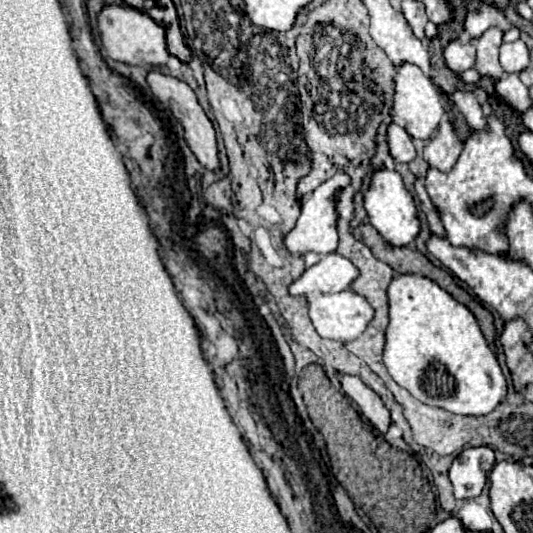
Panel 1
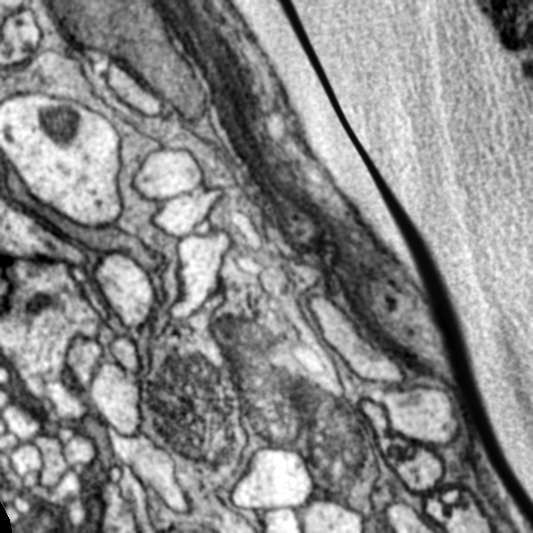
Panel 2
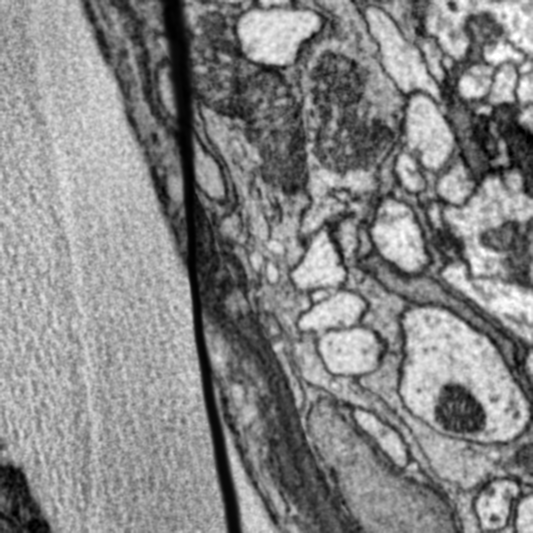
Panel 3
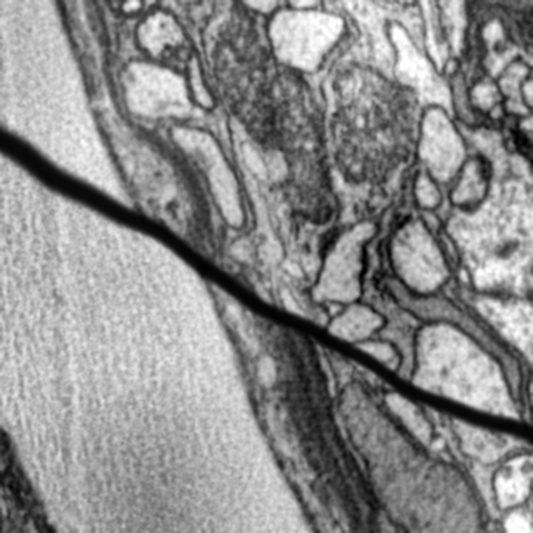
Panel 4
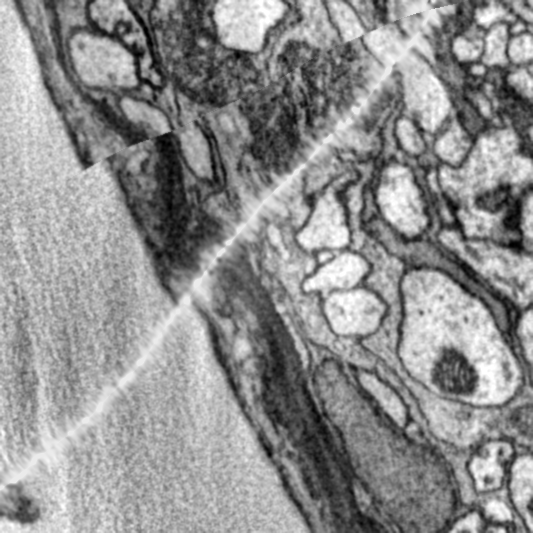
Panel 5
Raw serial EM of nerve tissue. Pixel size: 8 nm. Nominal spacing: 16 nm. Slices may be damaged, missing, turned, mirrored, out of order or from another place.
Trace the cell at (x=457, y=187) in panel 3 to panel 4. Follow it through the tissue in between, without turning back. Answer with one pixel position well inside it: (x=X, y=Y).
(x=472, y=186)

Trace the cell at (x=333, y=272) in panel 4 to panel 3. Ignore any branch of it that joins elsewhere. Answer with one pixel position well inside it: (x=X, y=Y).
(x=323, y=268)

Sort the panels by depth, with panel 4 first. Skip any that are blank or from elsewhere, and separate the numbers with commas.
4, 2, 1, 5, 3

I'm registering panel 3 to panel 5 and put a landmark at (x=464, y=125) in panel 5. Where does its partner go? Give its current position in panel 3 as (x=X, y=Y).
(x=469, y=163)

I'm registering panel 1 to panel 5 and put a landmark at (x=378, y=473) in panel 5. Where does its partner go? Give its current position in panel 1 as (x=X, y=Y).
(x=358, y=478)

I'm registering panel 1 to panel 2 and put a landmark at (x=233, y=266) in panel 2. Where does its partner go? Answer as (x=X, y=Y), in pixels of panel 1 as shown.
(x=286, y=216)

